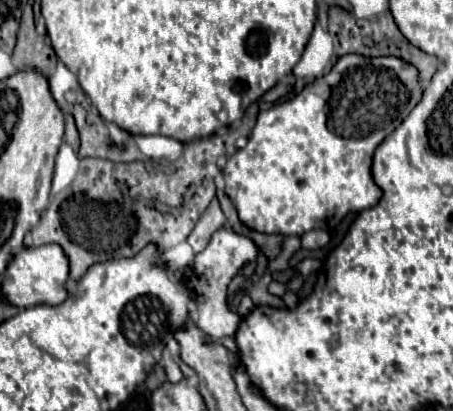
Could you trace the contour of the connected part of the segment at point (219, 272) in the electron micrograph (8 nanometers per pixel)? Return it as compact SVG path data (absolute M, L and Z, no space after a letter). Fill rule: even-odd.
M219 229L213 235L213 239L205 251L195 255L195 259L189 265L177 267L175 271L170 272L172 282L187 285L187 291L190 293L188 307L193 323L197 327L201 327L213 339L231 337L231 335L235 335L235 331L239 327L241 317L237 313L233 313L227 305L227 285L231 283L231 279L237 275L237 271L243 267L243 263L247 259L249 261L257 259L255 243L249 237L243 237L235 231ZM187 273L191 273L191 275L187 277Z

